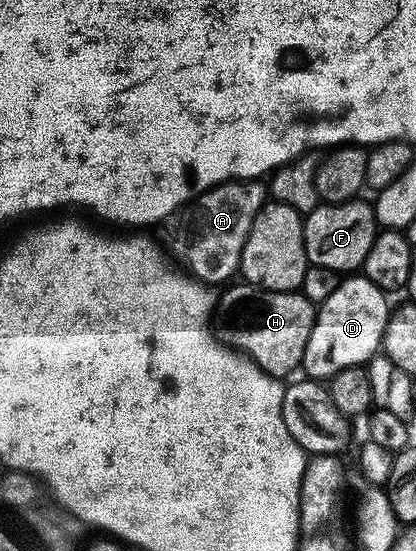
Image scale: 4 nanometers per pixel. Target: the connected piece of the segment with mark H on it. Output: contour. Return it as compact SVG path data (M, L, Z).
M240 281L237 287L229 286L224 296L219 296L210 316L210 331L225 347L247 355L267 375L285 377L299 368L304 361L306 341L316 324L317 304L294 291L266 291Z

